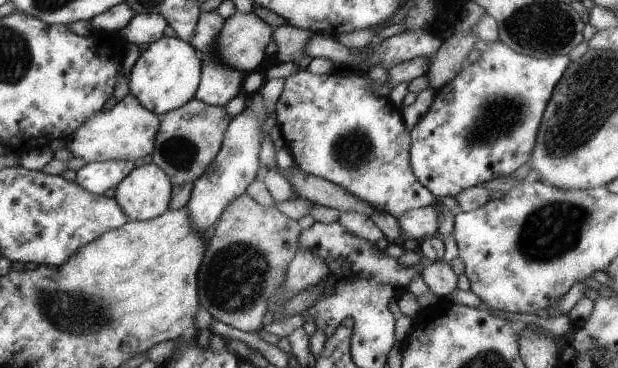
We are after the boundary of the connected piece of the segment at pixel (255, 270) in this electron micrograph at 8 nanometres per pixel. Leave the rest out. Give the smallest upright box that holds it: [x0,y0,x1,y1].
[197,194,301,332]

